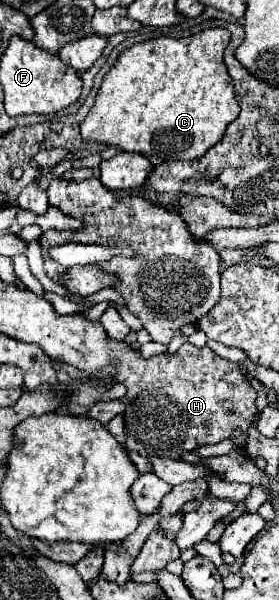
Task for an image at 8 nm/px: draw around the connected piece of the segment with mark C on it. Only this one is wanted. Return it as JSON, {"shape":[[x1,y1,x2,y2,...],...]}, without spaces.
{"shape":[[213,27,183,39,159,37,125,49,109,73,103,77,95,105,81,123,81,135,87,141,99,141,123,151,153,155,167,161,199,159,211,149,227,125,239,115,239,103,233,93,233,81,223,63,223,51,231,35,223,27]]}

